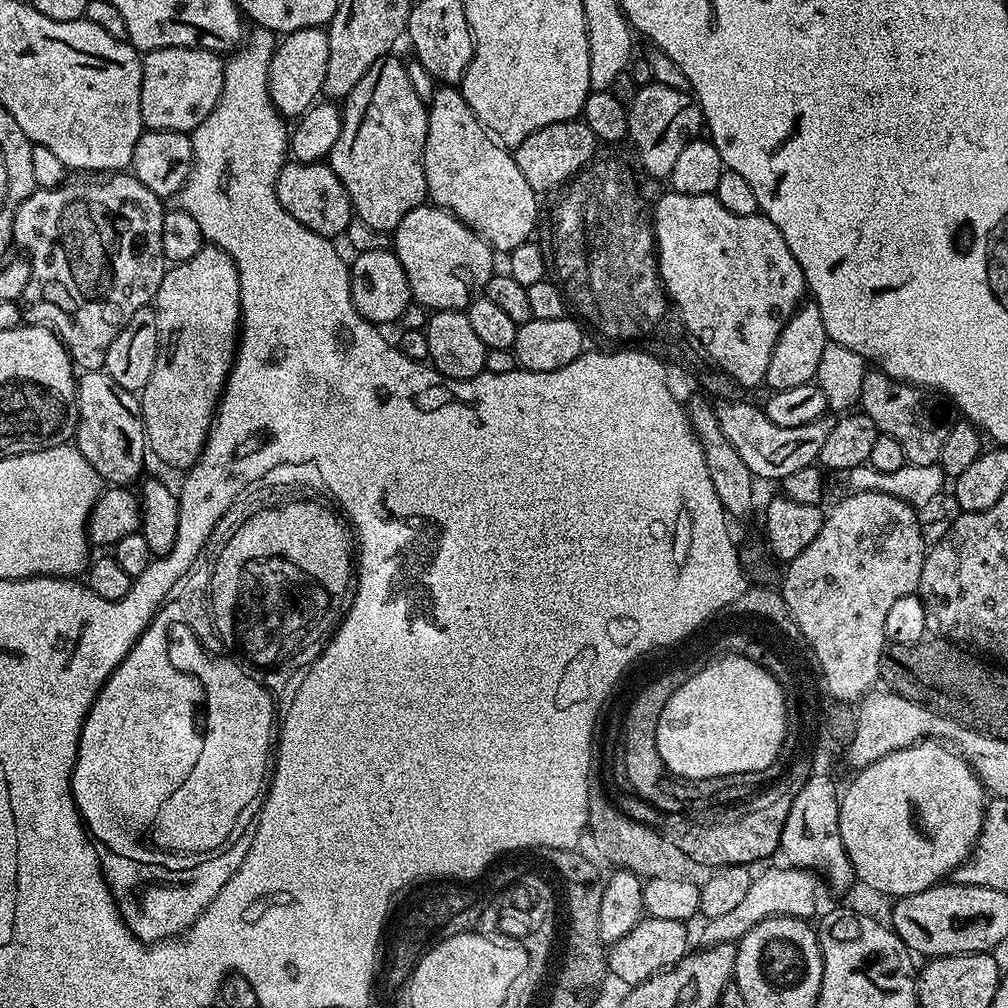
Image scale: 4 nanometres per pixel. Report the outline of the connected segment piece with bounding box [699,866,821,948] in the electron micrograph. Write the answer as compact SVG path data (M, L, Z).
M783 867L772 868L761 876L757 875L753 879L750 890L746 890L742 902L738 902L734 910L729 910L727 914L721 914L719 918L709 920L703 925L705 928L700 932L699 943L705 948L715 948L717 944L739 942L758 922L771 916L812 918L814 915L815 917L817 915L816 899L820 896L821 884L817 873L807 868Z

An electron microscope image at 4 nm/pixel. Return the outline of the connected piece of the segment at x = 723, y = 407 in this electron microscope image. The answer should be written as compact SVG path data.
M747 399L729 400L715 405L716 417L722 426L722 434L726 434L726 442L738 450L738 458L746 462L753 476L761 476L773 482L786 478L794 470L802 470L802 466L816 464L820 451L826 443L830 430L834 430L836 420L825 414L814 422L806 422L806 426L774 426L763 407L748 404Z

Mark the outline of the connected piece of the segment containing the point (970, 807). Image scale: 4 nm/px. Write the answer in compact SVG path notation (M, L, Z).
M931 738L859 769L840 797L842 846L859 883L899 898L951 877L980 837L986 789L959 752Z

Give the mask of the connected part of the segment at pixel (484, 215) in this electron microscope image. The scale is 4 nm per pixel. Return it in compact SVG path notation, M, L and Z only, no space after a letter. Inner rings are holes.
M437 87L427 110L428 129L424 147L427 199L435 207L447 208L454 213L497 253L510 253L514 246L522 246L522 242L533 239L538 194L530 182L522 178L515 155L481 126L459 87Z

